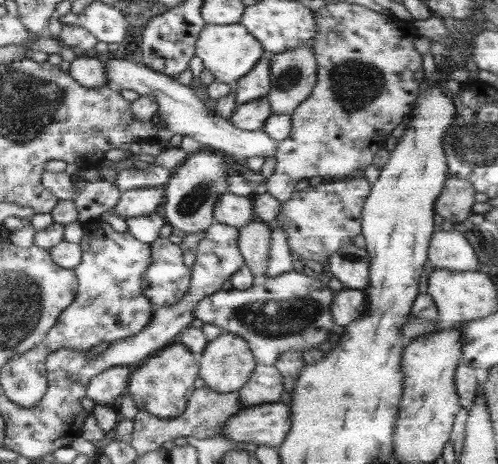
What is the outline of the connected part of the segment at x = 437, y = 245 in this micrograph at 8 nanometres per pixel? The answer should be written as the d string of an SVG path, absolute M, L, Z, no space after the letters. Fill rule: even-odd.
M454 230L432 232L426 257L437 270L469 272L479 268L473 248L460 232Z

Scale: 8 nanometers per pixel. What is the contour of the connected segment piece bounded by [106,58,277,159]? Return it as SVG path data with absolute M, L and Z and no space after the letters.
M108 59L107 79L110 86L119 89L134 90L139 96L156 96L159 101L160 122L165 122L165 128L170 130L175 139L179 136L190 136L200 145L210 147L220 154L231 154L231 157L274 156L277 141L267 136L261 129L245 130L233 126L228 120L219 118L210 113L204 103L196 94L195 88L183 85L175 81L171 76L156 72L141 63L135 61Z

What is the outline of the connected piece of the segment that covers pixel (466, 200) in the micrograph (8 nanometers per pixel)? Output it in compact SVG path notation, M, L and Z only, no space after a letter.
M447 176L433 203L433 212L452 224L461 222L471 214L474 193L469 181Z

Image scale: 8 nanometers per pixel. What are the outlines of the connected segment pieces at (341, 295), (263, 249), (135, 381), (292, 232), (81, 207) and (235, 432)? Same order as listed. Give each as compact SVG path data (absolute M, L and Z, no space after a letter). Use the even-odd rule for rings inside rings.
M341 289L331 298L330 313L336 326L351 326L354 320L362 319L367 309L367 297L363 290Z
M251 219L244 227L238 228L237 246L244 266L251 272L255 282L265 277L269 250L270 230L268 224Z
M173 343L132 372L126 393L133 399L138 411L147 411L159 418L177 418L187 410L195 392L199 358L199 354L193 354L184 344Z
M360 174L326 183L317 181L316 185L293 191L285 202L280 203L281 211L275 222L282 226L290 250L296 252L301 261L322 264L338 248L351 245L360 233L360 212L369 191L370 184Z
M106 180L88 182L74 200L78 219L82 223L99 219L101 214L114 209L121 197L122 190L115 180L114 182Z
M280 402L237 410L227 418L220 434L246 446L278 447L289 430L289 408Z

